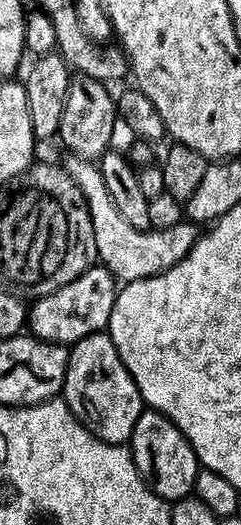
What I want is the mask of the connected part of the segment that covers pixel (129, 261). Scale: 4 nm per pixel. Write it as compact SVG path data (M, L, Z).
M73 155L67 158L67 161L64 161L66 174L76 183L76 187L80 187L88 203L88 211L92 215L92 231L96 231L98 261L106 266L115 281L125 283L155 277L176 267L176 263L180 263L180 259L184 259L188 251L192 251L200 236L199 226L195 222L183 219L174 227L164 230L132 227L125 219L120 219L120 211L116 211L108 195L108 187L104 187L102 172L98 170L97 164Z

